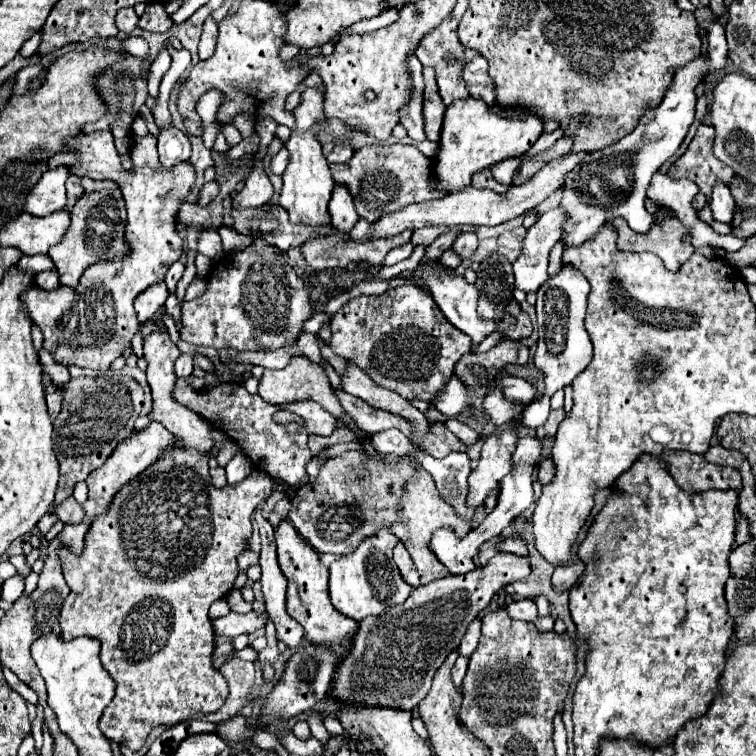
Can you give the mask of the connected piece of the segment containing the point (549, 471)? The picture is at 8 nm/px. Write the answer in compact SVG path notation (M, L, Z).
M544 458L540 464L540 482L550 484L554 480L554 464L550 458Z

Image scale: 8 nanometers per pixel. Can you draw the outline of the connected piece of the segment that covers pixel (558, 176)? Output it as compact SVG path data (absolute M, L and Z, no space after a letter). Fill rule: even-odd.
M582 152L574 154L574 156L562 156L558 160L552 160L550 164L546 164L532 180L528 180L526 184L520 186L512 186L506 194L496 194L492 190L486 188L474 188L472 184L462 188L460 192L452 192L446 194L444 198L436 198L436 200L428 200L428 202L418 202L418 204L408 204L388 216L382 216L382 220L378 222L368 222L364 218L360 218L350 232L346 232L346 240L372 240L372 238L388 238L388 236L396 236L402 230L410 228L410 230L418 230L424 226L460 226L460 224L474 224L474 226L498 226L502 222L508 222L520 214L532 212L542 200L546 200L556 188L560 188L564 184L564 174L570 172L580 160L582 160Z

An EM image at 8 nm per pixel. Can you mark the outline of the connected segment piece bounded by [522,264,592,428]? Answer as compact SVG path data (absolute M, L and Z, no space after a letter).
M562 266L560 272L548 278L536 292L536 320L538 320L538 346L534 354L534 366L544 374L546 390L544 394L528 404L522 414L522 426L536 428L548 420L550 414L550 396L570 384L592 360L592 342L584 328L586 314L586 296L590 292L588 280L572 266Z

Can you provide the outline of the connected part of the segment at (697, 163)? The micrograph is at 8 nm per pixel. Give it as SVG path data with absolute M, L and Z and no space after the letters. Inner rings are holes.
M700 124L688 150L666 172L670 178L688 178L696 182L706 198L712 194L714 182L718 180L730 182L734 176L732 168L722 164L712 154L712 142L714 142L712 126Z

